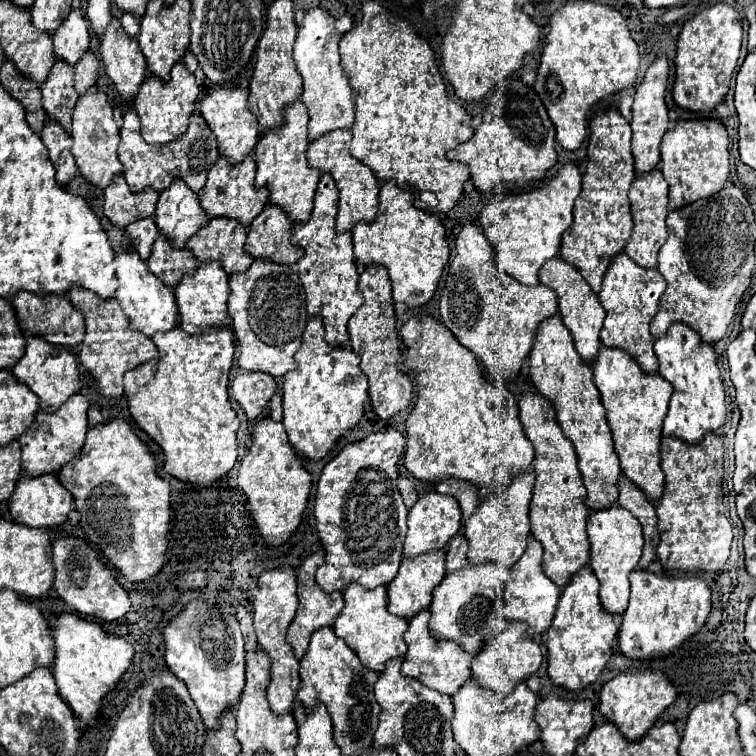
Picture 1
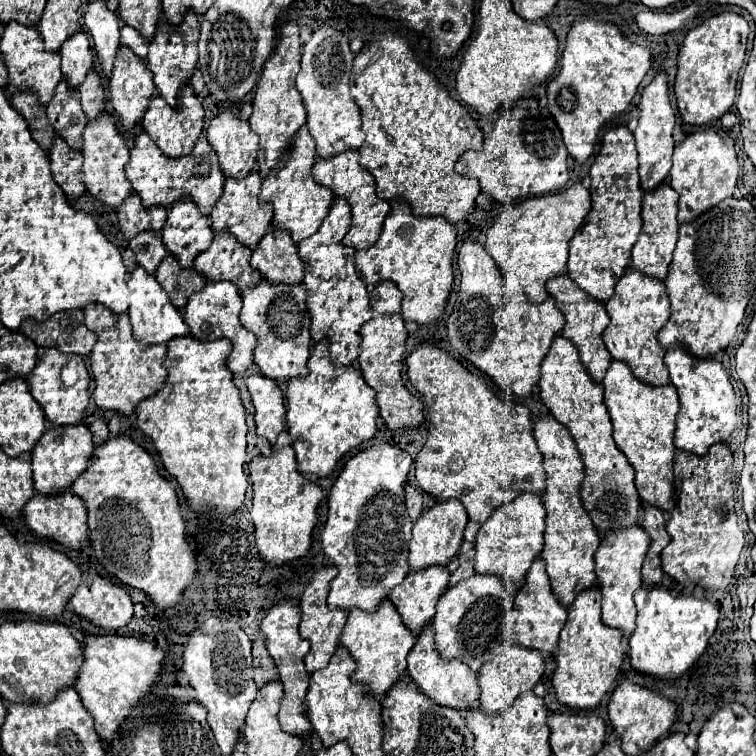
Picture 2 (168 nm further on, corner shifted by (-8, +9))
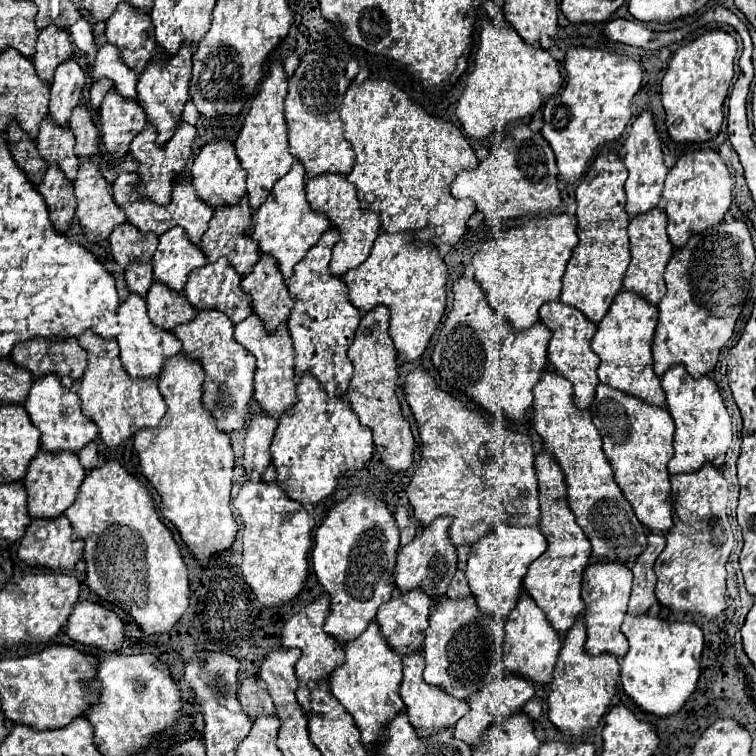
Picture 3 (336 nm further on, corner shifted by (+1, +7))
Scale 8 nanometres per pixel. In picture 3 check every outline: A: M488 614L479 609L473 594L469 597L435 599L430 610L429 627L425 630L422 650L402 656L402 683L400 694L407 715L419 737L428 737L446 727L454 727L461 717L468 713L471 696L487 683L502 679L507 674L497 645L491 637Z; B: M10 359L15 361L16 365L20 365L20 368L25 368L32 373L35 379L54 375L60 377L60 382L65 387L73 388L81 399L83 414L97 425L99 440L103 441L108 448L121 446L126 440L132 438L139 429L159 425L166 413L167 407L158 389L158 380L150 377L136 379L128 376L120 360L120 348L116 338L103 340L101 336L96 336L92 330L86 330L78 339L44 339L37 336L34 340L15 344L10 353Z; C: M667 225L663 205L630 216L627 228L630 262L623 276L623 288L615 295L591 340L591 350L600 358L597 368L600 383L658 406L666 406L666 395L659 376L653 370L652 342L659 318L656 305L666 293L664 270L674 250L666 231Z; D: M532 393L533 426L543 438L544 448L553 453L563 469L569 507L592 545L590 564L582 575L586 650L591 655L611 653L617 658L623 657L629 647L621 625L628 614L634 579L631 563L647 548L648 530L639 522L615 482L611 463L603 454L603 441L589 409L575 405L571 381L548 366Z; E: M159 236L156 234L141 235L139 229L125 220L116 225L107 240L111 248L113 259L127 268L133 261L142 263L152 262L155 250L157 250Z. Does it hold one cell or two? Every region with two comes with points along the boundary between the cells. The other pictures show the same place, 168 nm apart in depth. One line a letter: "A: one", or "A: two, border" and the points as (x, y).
A: two, border (422, 650), (424, 664), (423, 679), (428, 684), (434, 684), (453, 696), (467, 700)
B: two, border (77, 339), (78, 344), (87, 354), (87, 362), (82, 375), (74, 384), (74, 387)
C: two, border (623, 288), (625, 287), (640, 294), (655, 306)
D: two, border (630, 563), (623, 559), (604, 559), (590, 564)
E: one

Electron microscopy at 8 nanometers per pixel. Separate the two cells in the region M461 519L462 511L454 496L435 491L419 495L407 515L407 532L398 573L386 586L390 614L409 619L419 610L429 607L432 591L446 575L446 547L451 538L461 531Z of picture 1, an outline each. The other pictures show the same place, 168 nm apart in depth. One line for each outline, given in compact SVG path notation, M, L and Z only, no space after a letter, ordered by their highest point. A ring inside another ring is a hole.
M426 492L411 506L407 515L407 532L403 544L403 557L418 556L429 550L446 548L453 536L462 529L462 511L454 496Z
M439 548L418 554L418 556L402 557L396 577L386 586L387 607L390 614L409 619L418 614L419 610L429 607L432 591L446 575L446 553L446 548Z

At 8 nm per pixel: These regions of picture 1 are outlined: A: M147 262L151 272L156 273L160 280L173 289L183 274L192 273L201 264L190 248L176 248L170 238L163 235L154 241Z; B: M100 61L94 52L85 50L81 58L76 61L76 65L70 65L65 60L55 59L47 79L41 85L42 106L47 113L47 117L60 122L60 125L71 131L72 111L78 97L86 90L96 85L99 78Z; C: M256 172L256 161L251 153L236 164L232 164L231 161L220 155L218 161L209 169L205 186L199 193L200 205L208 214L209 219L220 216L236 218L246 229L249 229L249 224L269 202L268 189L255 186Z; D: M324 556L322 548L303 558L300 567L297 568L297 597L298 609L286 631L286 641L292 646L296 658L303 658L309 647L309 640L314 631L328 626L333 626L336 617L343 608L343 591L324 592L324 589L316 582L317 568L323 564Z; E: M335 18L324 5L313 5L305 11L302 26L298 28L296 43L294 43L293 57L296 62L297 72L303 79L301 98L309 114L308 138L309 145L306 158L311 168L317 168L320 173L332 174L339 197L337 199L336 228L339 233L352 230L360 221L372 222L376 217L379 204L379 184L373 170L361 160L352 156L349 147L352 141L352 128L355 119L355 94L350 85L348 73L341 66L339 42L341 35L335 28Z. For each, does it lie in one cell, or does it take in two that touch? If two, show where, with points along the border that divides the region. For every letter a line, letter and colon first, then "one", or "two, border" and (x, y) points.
A: one
B: two, border (73, 65), (74, 86), (79, 94)
C: one
D: one
E: two, border (350, 127), (326, 131), (309, 141)

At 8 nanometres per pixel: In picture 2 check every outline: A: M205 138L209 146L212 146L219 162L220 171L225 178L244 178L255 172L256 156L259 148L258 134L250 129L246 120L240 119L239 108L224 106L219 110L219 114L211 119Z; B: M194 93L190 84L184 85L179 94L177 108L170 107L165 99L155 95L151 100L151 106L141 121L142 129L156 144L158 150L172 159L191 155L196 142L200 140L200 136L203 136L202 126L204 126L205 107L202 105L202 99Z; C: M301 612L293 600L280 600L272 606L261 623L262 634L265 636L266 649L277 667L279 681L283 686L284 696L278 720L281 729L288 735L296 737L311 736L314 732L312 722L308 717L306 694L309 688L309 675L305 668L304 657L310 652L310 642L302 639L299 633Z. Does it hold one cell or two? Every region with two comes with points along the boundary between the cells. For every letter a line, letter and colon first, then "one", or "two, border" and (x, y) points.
A: one
B: one
C: one

